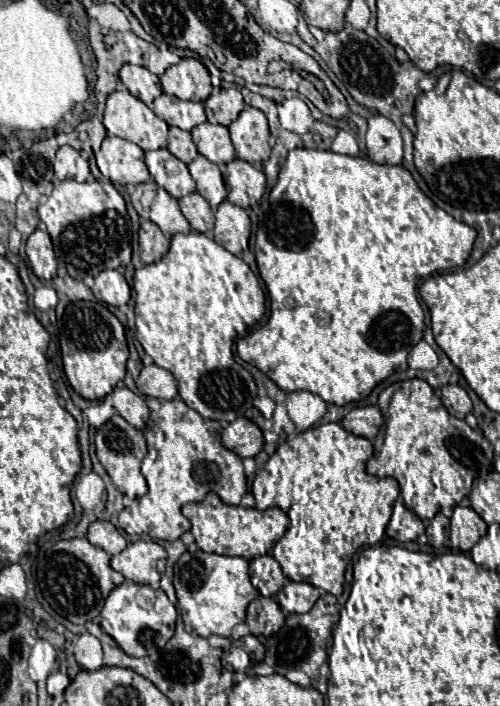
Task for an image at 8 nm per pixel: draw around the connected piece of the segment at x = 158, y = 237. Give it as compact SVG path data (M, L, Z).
M142 222L138 232L140 242L140 256L144 264L158 262L170 248L170 240L160 232L160 228L154 222Z

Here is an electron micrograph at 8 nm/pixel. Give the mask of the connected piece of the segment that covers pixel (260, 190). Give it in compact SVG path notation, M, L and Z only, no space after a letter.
M234 158L226 164L225 184L228 190L227 199L248 208L252 202L258 202L266 190L266 176L262 170L254 168L252 164Z

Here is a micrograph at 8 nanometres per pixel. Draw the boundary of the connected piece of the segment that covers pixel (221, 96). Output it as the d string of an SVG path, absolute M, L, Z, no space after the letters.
M228 88L212 94L204 102L204 110L206 110L208 122L230 126L238 118L238 114L244 110L244 100L236 88Z

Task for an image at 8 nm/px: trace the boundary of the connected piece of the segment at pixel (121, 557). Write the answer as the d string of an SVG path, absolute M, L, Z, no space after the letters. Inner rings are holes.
M138 540L128 544L120 554L112 556L110 564L128 580L158 588L166 566L166 550L158 542Z

